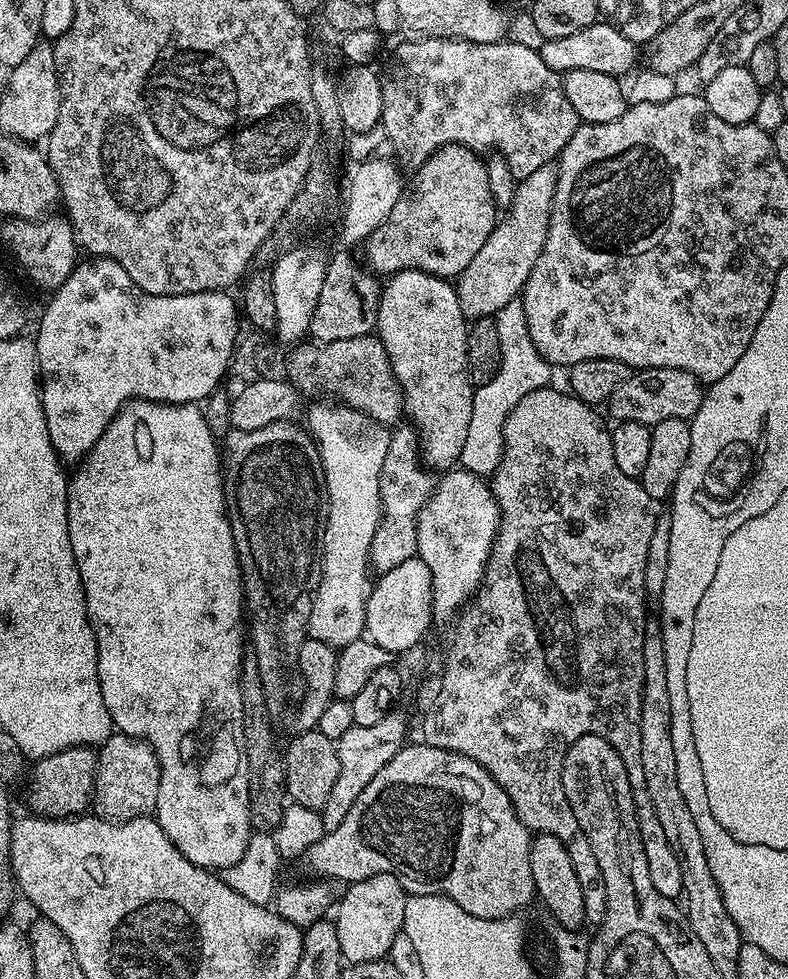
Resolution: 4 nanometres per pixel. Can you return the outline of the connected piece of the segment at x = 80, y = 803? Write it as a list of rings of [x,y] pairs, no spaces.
[[[95,747],[67,748],[53,756],[41,756],[31,765],[27,777],[28,788],[32,791],[31,811],[45,818],[75,818],[89,811],[96,790]]]

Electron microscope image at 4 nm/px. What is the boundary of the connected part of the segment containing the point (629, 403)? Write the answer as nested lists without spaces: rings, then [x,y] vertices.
[[[642,368],[629,374],[626,382],[622,382],[618,390],[614,390],[614,394],[606,402],[606,409],[613,416],[613,421],[642,422],[651,426],[666,418],[688,420],[696,413],[705,395],[699,378],[686,370]]]

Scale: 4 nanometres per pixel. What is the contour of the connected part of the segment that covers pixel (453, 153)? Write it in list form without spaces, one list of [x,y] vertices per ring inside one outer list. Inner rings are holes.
[[[447,144],[432,154],[422,167],[415,169],[413,176],[385,222],[364,241],[367,267],[382,276],[404,269],[420,269],[447,280],[455,279],[474,260],[498,223],[498,209],[489,192],[485,161],[468,147]]]

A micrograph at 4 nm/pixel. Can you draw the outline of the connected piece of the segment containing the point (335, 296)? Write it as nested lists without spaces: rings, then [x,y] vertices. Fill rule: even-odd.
[[[331,253],[325,270],[325,282],[322,283],[322,292],[310,318],[307,335],[313,341],[321,344],[342,342],[346,338],[369,335],[375,329],[382,284],[371,271],[361,268],[346,253]]]

